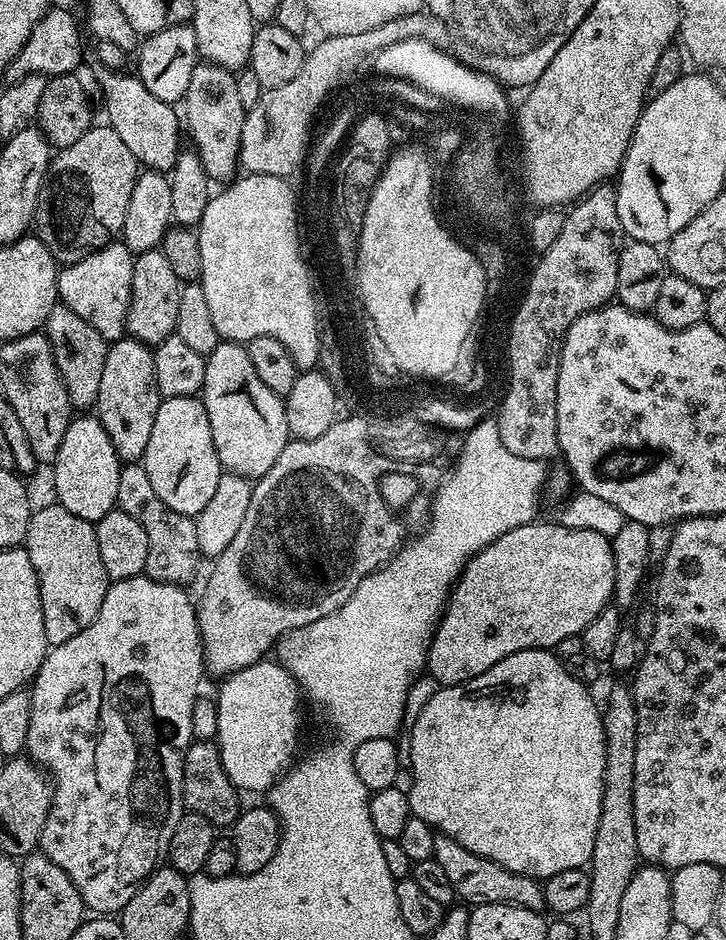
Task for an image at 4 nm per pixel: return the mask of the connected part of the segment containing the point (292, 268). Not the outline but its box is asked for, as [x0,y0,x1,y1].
[198,174,319,370]

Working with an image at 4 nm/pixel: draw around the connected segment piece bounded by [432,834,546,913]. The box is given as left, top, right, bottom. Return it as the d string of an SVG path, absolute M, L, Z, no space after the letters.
M441 836L434 838L434 854L432 859L438 861L443 867L444 873L450 877L450 886L454 886L457 897L465 905L478 904L520 904L523 908L529 908L538 913L545 911L544 889L541 881L533 876L514 874L498 862L490 862L490 858L482 858L454 842L454 838Z

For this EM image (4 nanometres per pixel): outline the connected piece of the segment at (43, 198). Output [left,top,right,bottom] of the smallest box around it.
[34,126,138,266]

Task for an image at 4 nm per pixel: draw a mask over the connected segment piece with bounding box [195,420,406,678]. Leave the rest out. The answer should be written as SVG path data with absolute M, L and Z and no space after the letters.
M350 420L348 423L330 426L326 434L318 434L318 438L309 440L289 439L288 445L278 454L274 461L274 466L266 470L266 474L259 477L252 485L252 497L250 507L246 509L246 519L242 526L238 526L238 534L234 534L234 542L222 550L220 556L215 557L212 573L208 576L208 581L204 584L204 589L200 592L200 600L195 601L196 605L196 625L200 631L200 641L204 647L204 662L209 673L213 672L216 678L229 676L231 672L242 670L246 666L258 663L265 659L268 652L273 651L274 645L281 639L282 634L287 634L301 628L310 626L310 622L318 622L318 618L326 618L334 614L358 590L358 582L370 574L374 574L384 567L405 543L404 528L395 520L393 513L382 502L380 493L380 477L384 475L380 469L380 456L368 448L368 436L364 436L364 424L360 420Z

